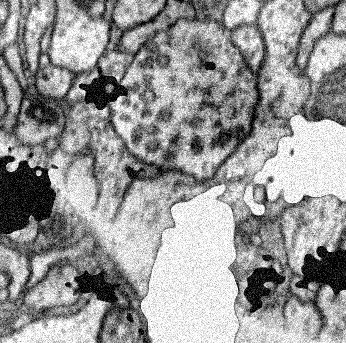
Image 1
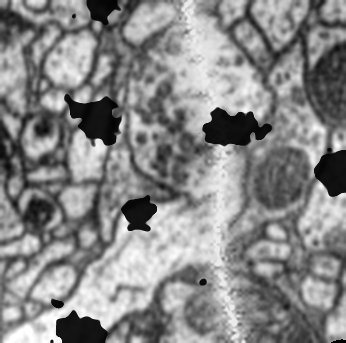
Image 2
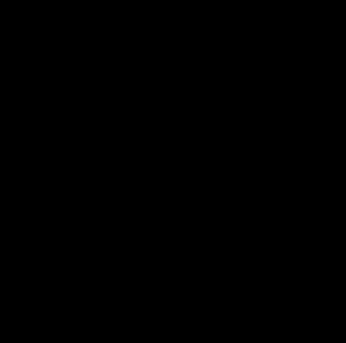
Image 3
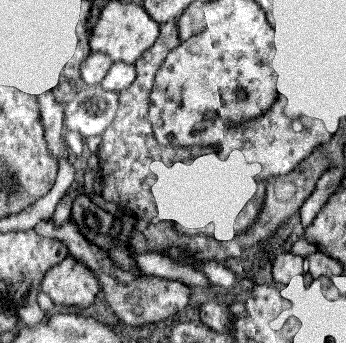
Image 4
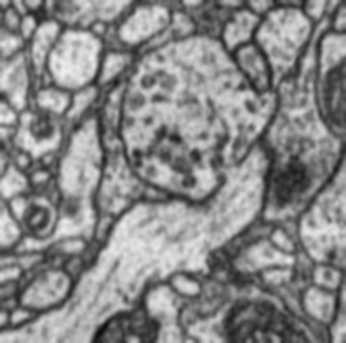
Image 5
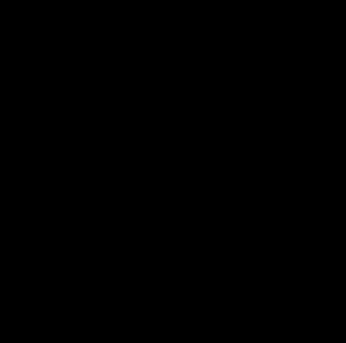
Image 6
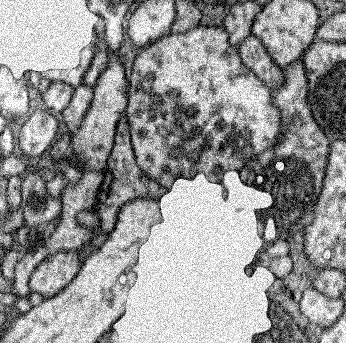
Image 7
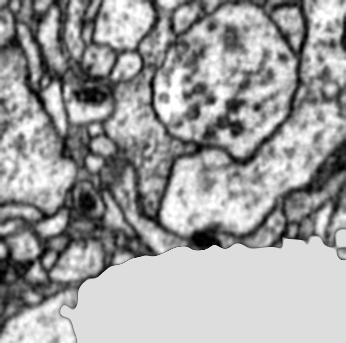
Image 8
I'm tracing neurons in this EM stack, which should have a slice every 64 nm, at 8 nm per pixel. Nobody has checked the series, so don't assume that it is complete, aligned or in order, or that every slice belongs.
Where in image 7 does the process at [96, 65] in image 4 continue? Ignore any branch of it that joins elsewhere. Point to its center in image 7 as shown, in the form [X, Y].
[58, 96]

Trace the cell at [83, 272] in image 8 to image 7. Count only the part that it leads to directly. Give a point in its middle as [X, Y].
[56, 272]

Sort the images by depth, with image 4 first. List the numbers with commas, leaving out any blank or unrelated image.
4, 8, 1, 5, 2, 7

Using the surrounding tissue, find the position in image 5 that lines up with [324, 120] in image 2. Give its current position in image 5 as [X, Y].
[333, 127]

